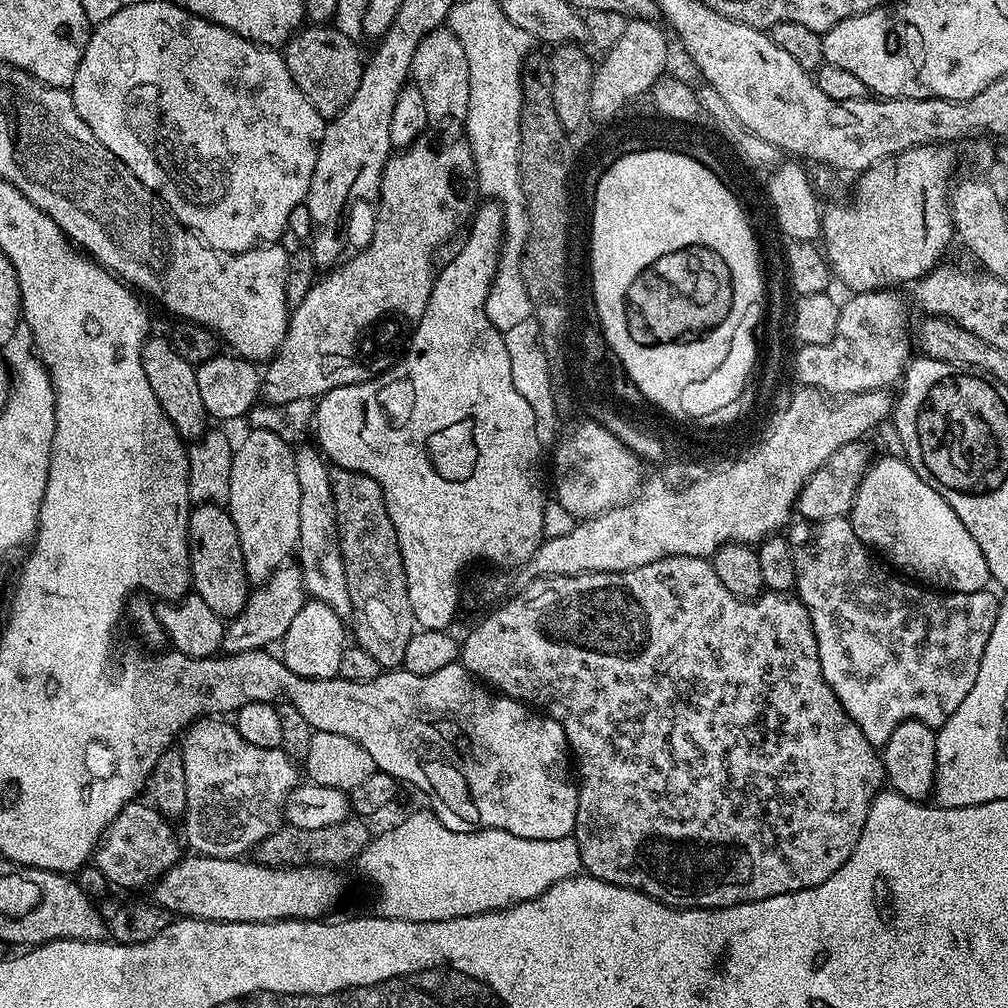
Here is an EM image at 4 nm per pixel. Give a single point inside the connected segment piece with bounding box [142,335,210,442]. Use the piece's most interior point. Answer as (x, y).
(174, 381)

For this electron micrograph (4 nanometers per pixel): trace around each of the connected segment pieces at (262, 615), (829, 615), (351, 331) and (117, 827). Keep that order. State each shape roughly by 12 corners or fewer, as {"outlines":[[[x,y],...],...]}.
{"outlines":[[[289,562],[227,621],[220,652],[235,658],[279,645],[305,602]],[[851,519],[786,535],[822,678],[866,742],[938,730],[992,590],[893,574]],[[467,139],[384,163],[368,248],[291,309],[267,403],[369,379],[367,328],[407,333],[432,255],[473,211]],[[151,803],[110,822],[94,853],[109,885],[155,885],[182,858]]]}

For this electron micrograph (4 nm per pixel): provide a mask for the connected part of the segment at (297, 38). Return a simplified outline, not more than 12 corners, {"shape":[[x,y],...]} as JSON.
{"shape":[[304,26],[282,55],[325,118],[362,82],[365,57],[335,26]]}

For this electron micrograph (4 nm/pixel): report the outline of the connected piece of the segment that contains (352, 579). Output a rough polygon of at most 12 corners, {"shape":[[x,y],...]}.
{"shape":[[332,472],[350,628],[381,669],[418,631],[382,486]]}

